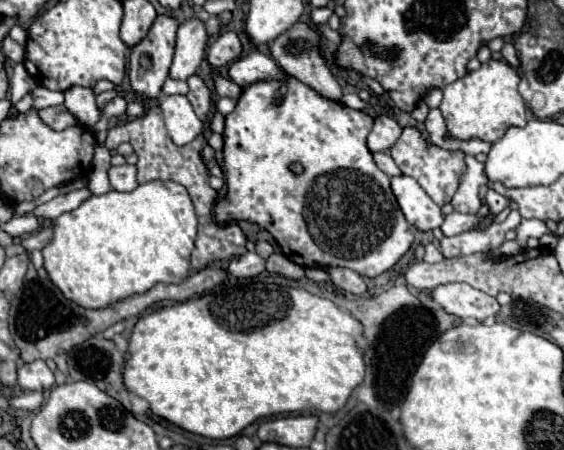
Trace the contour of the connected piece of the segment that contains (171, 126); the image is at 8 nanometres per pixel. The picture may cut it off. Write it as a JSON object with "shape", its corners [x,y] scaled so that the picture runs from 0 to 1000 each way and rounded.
{"shape":[[[310,209],[289,218],[289,262],[303,311],[314,324],[328,324],[363,293],[363,271],[356,271],[335,231],[332,213]]]}

